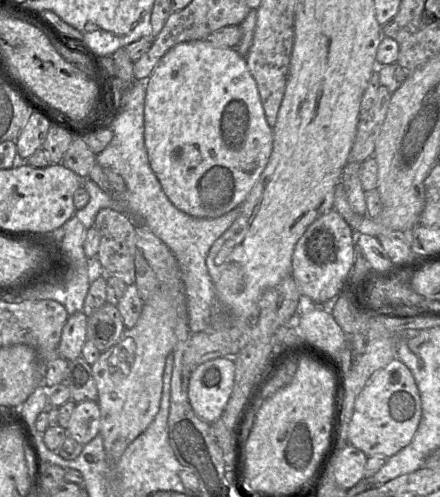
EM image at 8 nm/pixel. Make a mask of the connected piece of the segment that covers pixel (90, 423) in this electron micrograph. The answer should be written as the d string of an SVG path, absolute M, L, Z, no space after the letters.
M97 402L76 403L70 417L67 436L85 445L100 432L100 409Z

